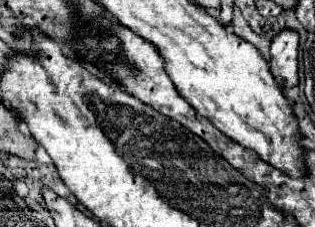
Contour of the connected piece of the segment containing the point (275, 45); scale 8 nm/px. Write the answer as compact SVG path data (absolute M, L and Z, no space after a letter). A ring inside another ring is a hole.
M281 31L271 41L271 73L279 87L295 87L297 77L297 49L299 35L295 31Z

